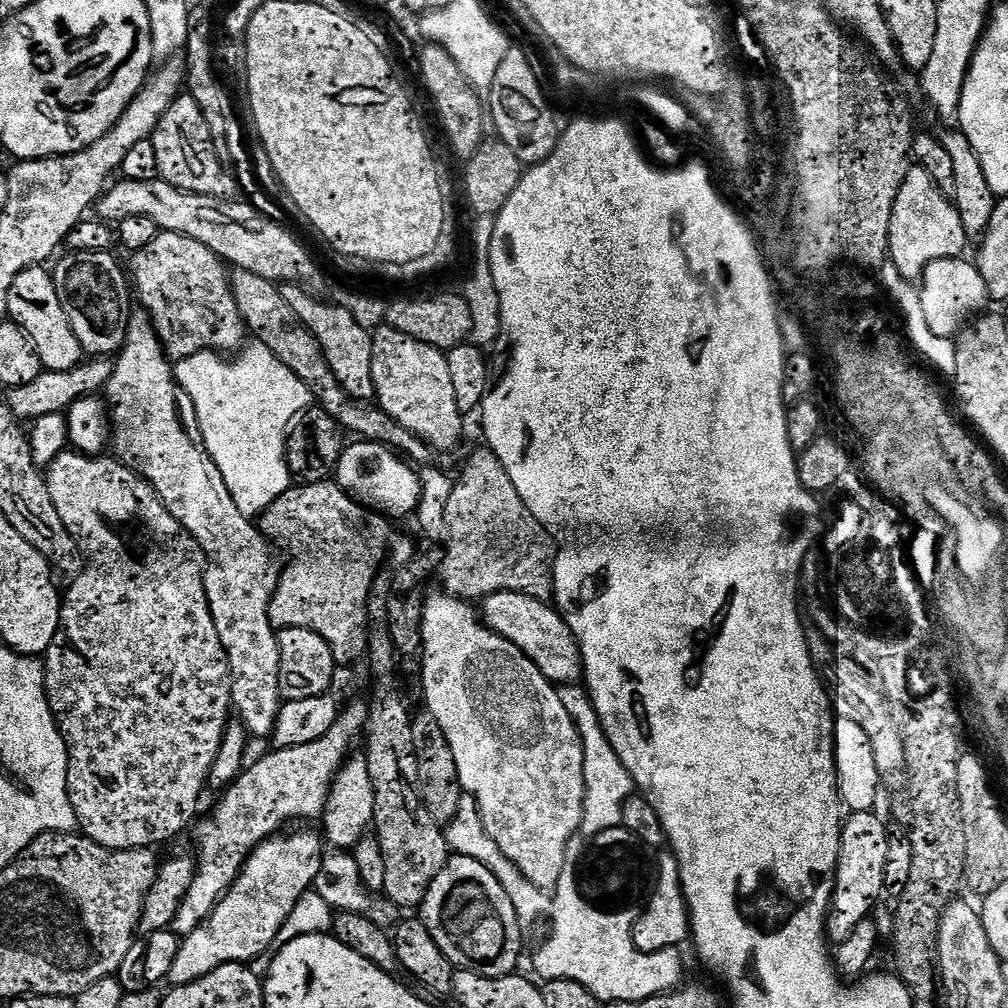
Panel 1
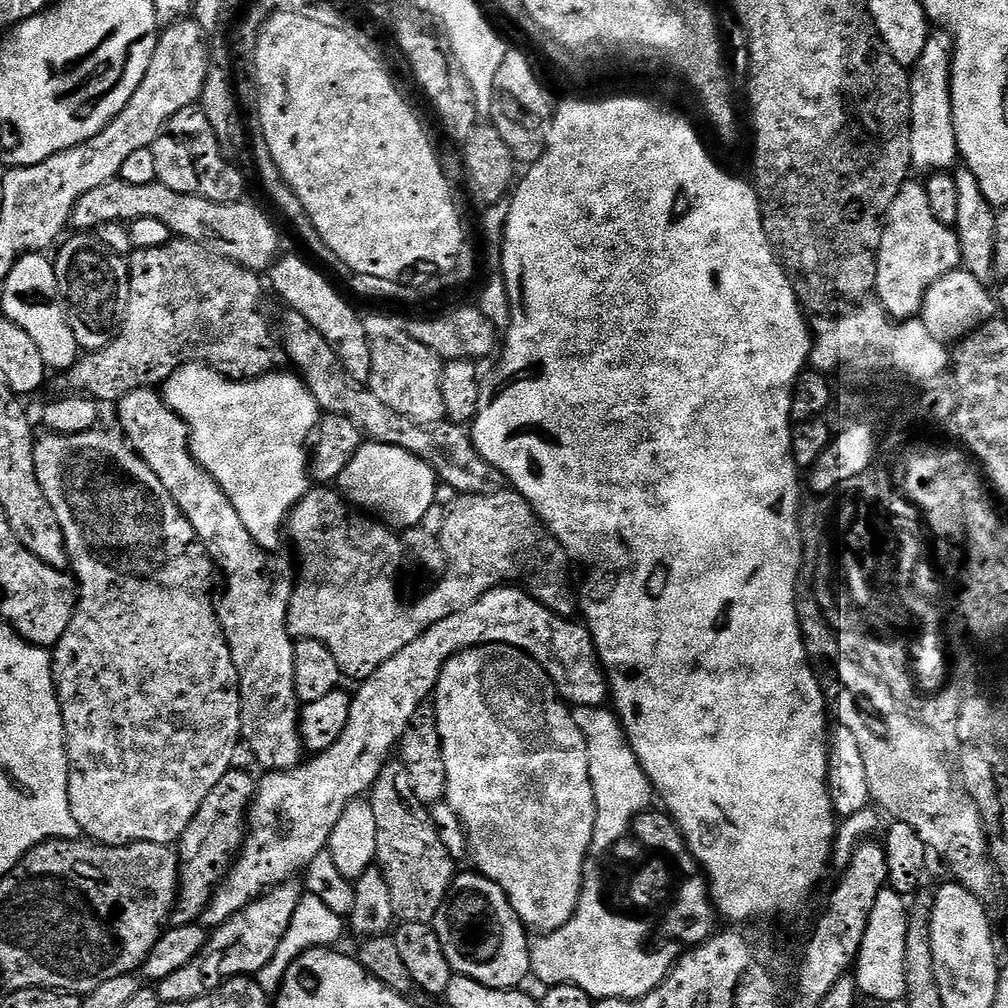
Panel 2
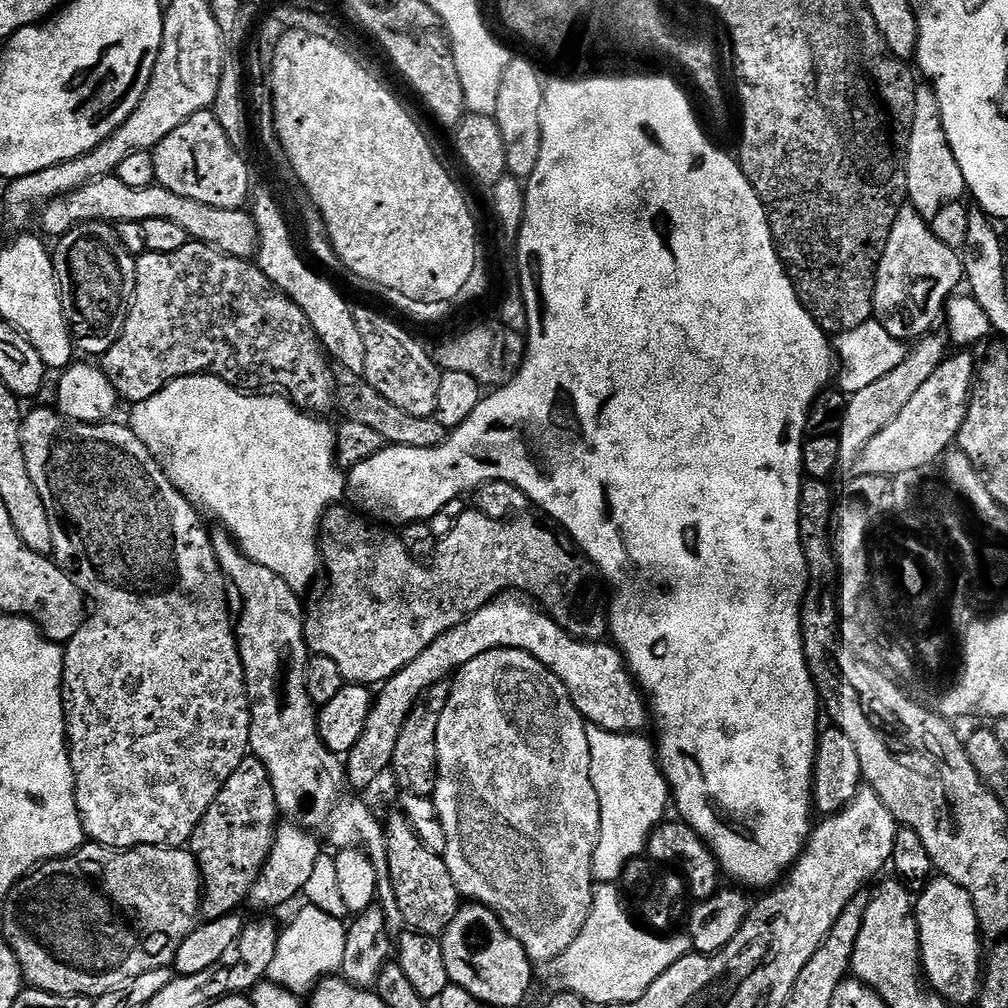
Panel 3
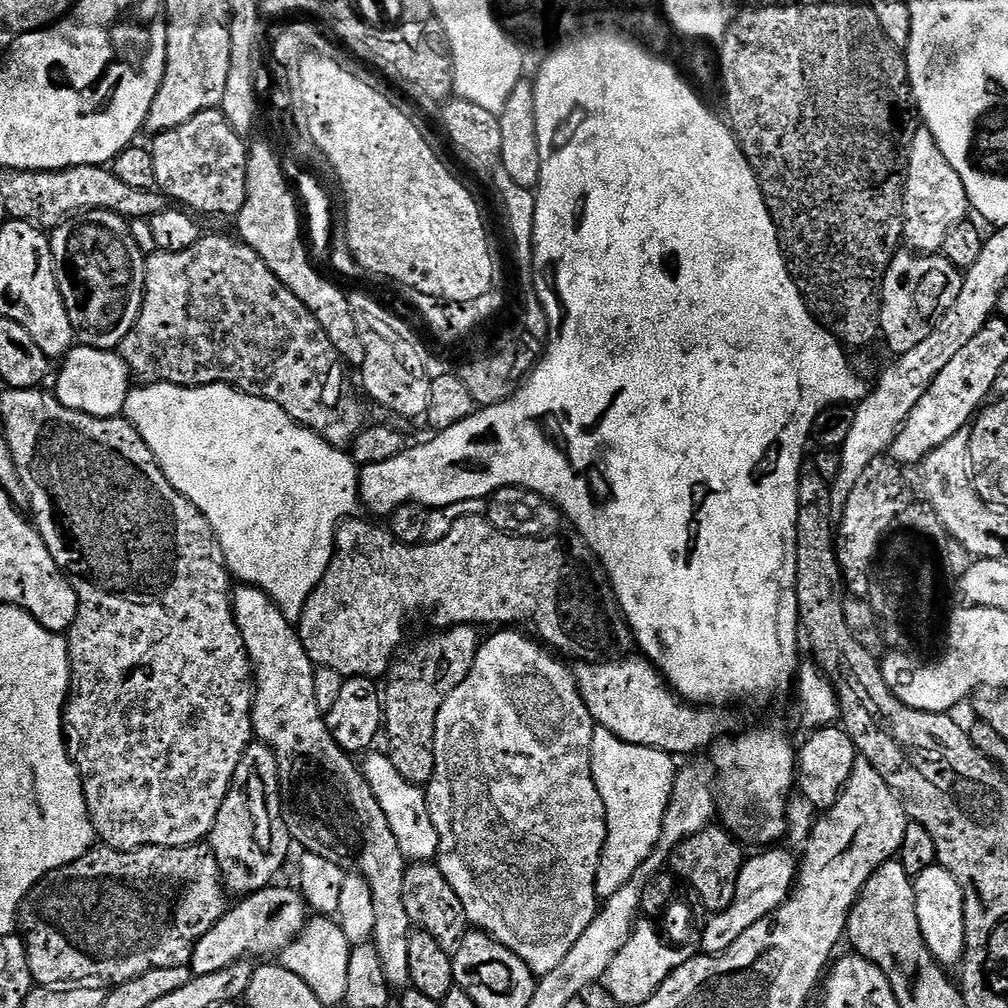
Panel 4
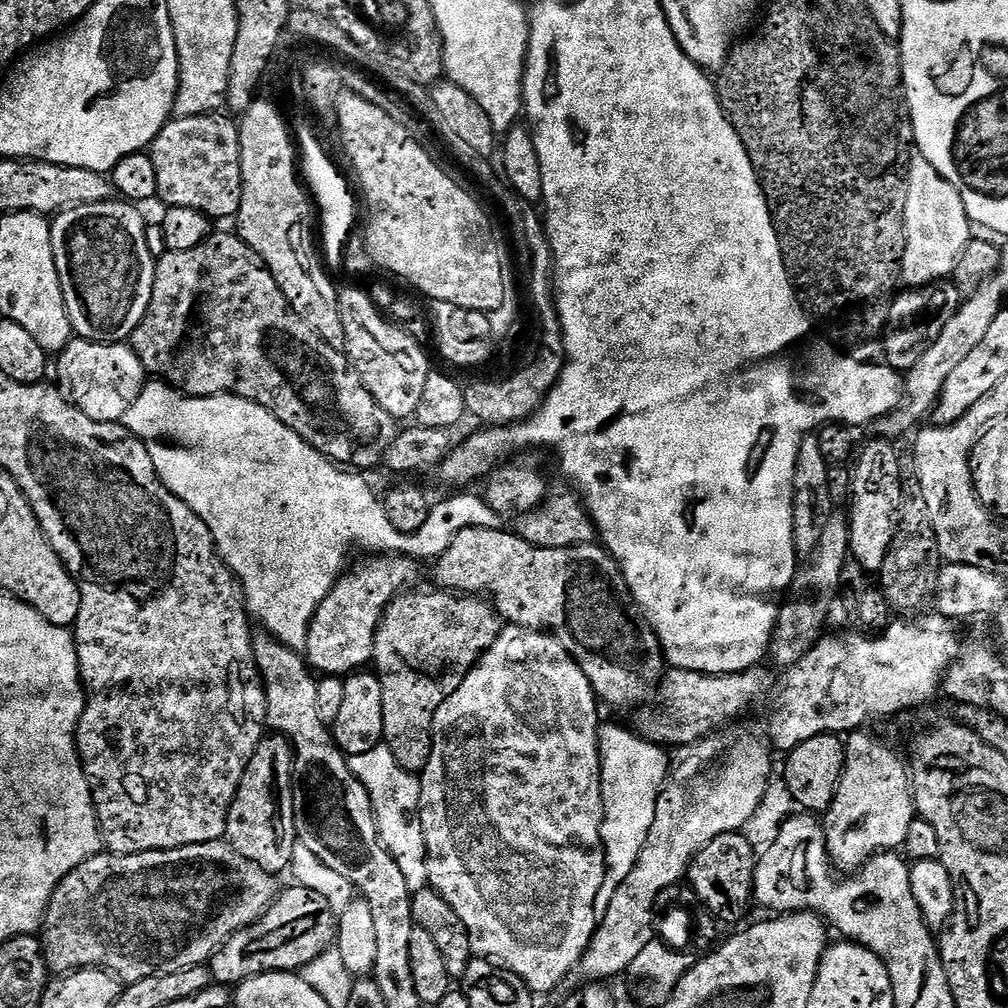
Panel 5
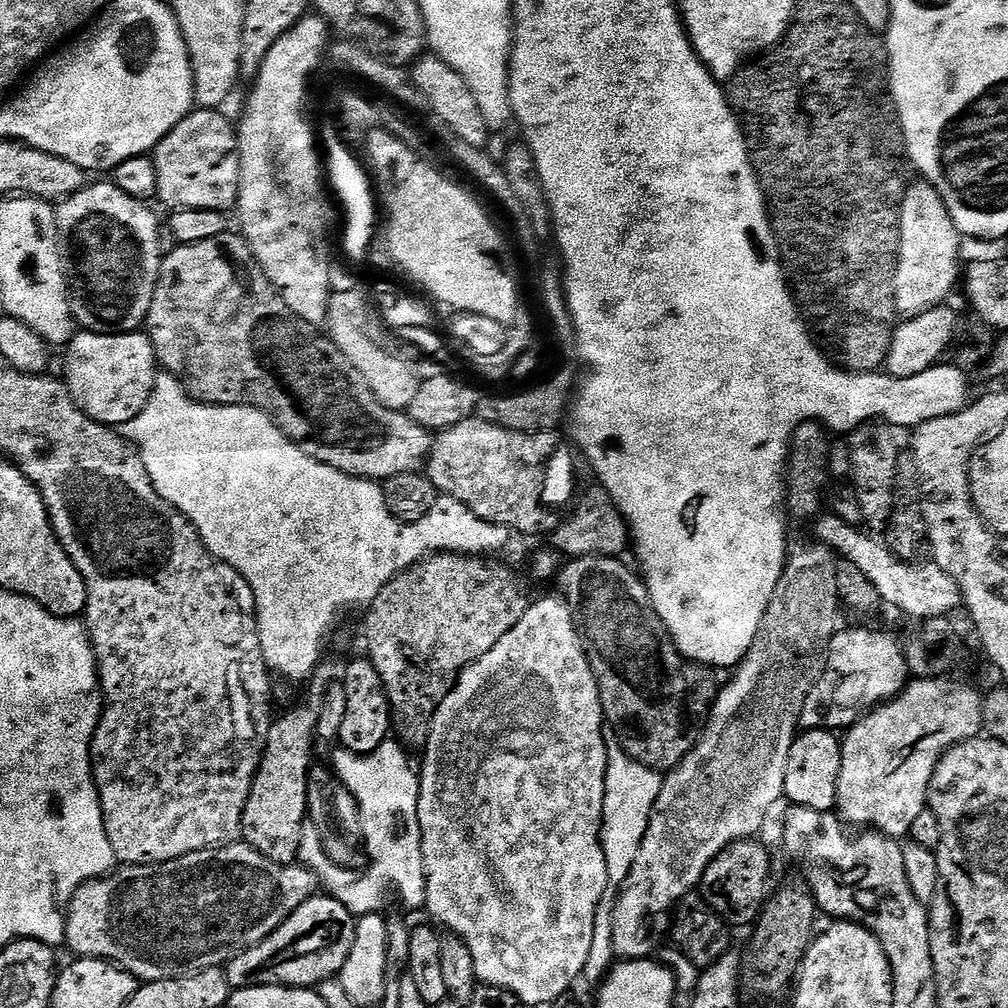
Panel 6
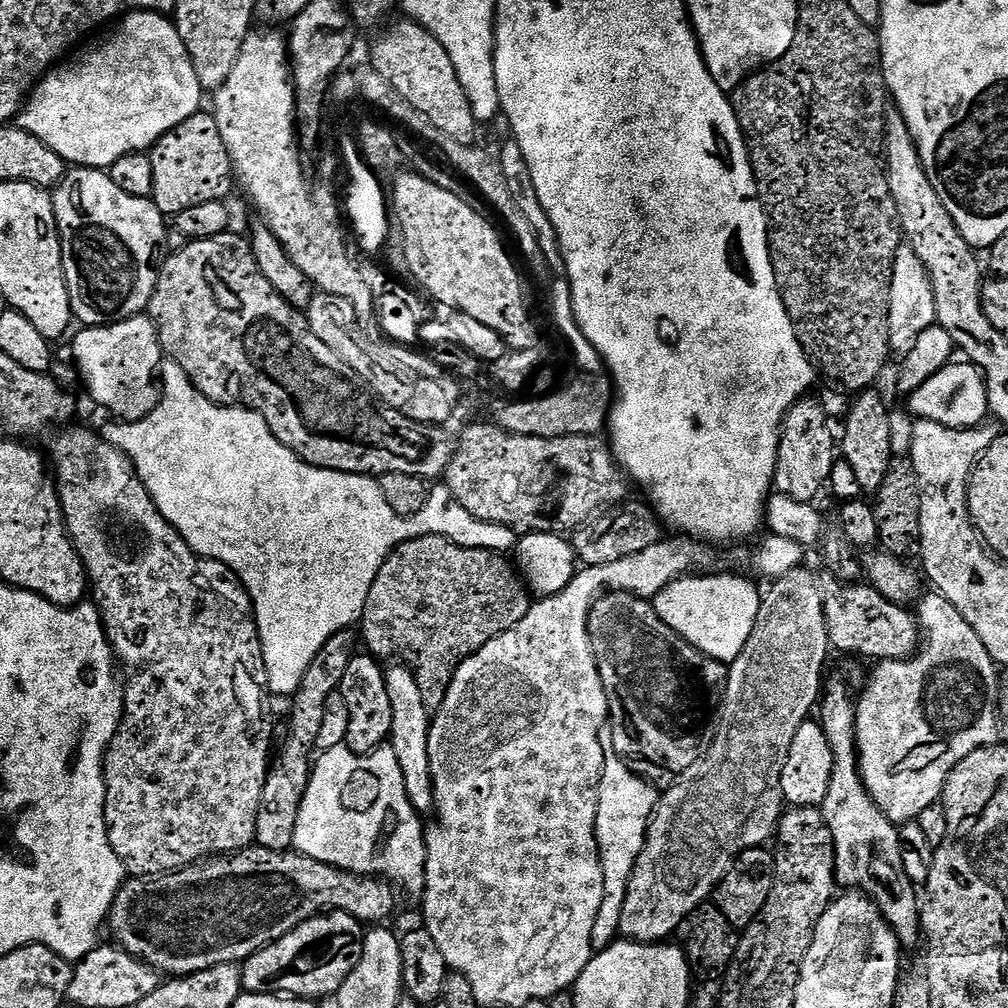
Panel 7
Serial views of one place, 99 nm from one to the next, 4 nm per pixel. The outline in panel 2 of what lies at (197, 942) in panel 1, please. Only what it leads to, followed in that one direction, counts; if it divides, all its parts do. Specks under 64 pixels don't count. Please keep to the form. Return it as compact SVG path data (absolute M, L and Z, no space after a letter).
M296 882L279 884L277 888L271 888L250 906L234 914L234 918L227 920L207 937L204 949L198 956L186 966L182 966L182 970L174 970L170 978L161 980L155 985L161 1005L178 1006L187 1000L202 998L231 977L251 977L262 970L274 958L275 951L278 950L279 943L282 942L283 935L290 926L301 895L301 885L299 888Z

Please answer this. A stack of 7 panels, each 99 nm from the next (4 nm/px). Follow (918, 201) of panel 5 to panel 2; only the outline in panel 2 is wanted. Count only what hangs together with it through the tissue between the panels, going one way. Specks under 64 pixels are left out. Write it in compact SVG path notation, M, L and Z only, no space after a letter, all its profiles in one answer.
M947 34L929 35L922 58L910 70L912 95L912 133L910 154L912 167L918 173L944 174L958 164L954 114L952 113L952 53L954 41Z

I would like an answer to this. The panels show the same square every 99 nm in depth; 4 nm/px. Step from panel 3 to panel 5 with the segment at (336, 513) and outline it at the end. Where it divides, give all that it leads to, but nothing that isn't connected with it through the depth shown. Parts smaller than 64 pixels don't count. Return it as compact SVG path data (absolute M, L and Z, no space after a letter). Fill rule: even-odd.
M470 526L466 530L462 530L454 538L452 545L447 548L444 553L435 561L436 564L436 580L435 583L445 590L455 590L461 594L486 594L493 608L495 608L501 621L507 622L509 625L518 628L530 628L533 630L547 630L551 635L556 637L558 642L562 642L562 646L571 654L578 666L582 670L582 674L586 674L586 678L592 684L592 689L596 691L597 697L601 701L604 700L612 708L634 708L640 702L648 699L651 694L659 689L660 682L664 678L666 671L666 661L664 659L664 651L660 649L660 639L656 637L650 625L644 620L644 616L640 612L640 607L634 602L632 592L626 586L626 578L620 572L620 567L615 560L608 555L607 551L599 543L583 544L582 546L566 546L562 550L546 550L534 546L530 542L526 542L521 536L517 536L515 531L508 530L503 532L497 526ZM368 554L363 558L365 560L353 563L337 580L308 627L306 659L324 676L344 678L367 669L372 664L374 638L386 606L401 592L421 583L421 565L411 556Z

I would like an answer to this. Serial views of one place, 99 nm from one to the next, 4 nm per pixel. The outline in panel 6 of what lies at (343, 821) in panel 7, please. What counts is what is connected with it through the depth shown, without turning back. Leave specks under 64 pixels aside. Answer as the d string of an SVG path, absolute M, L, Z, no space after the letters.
M389 738L378 746L378 750L368 753L367 756L359 756L356 752L339 750L332 756L330 761L334 769L334 775L340 783L345 784L348 793L356 799L356 804L361 813L376 812L376 840L380 844L396 844L393 852L388 852L376 864L376 872L368 872L365 876L359 876L359 871L343 868L337 864L332 864L326 854L326 850L320 844L320 835L315 828L305 827L304 837L300 843L299 863L311 870L316 875L317 881L322 885L323 891L327 895L334 897L350 914L354 917L368 916L372 912L380 912L380 892L388 892L392 884L396 887L396 892L400 895L400 900L408 908L423 909L426 905L426 874L424 873L424 859L422 858L422 834L420 833L420 823L418 822L418 794L420 793L420 778L417 769L408 765L409 753L395 739Z

